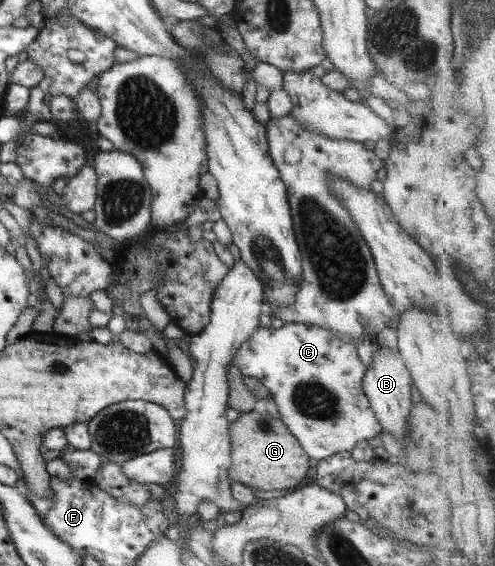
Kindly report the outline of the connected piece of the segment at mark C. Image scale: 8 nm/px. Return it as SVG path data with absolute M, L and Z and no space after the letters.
M284 323L279 328L272 328L271 326L257 327L253 330L251 337L247 341L244 341L237 349L235 357L232 359L231 365L235 365L239 368L239 371L244 376L254 377L258 379L269 392L270 397L272 397L275 405L277 407L278 418L281 419L282 423L285 423L285 427L289 429L289 433L299 441L301 449L308 456L308 458L315 460L322 460L333 454L340 452L351 452L353 447L357 446L357 442L365 442L381 433L382 429L377 422L374 411L370 408L368 399L362 390L362 377L365 373L365 365L359 359L354 345L350 343L343 343L340 339L337 339L333 334L330 333L328 329L323 329L318 325L311 325L303 323Z

